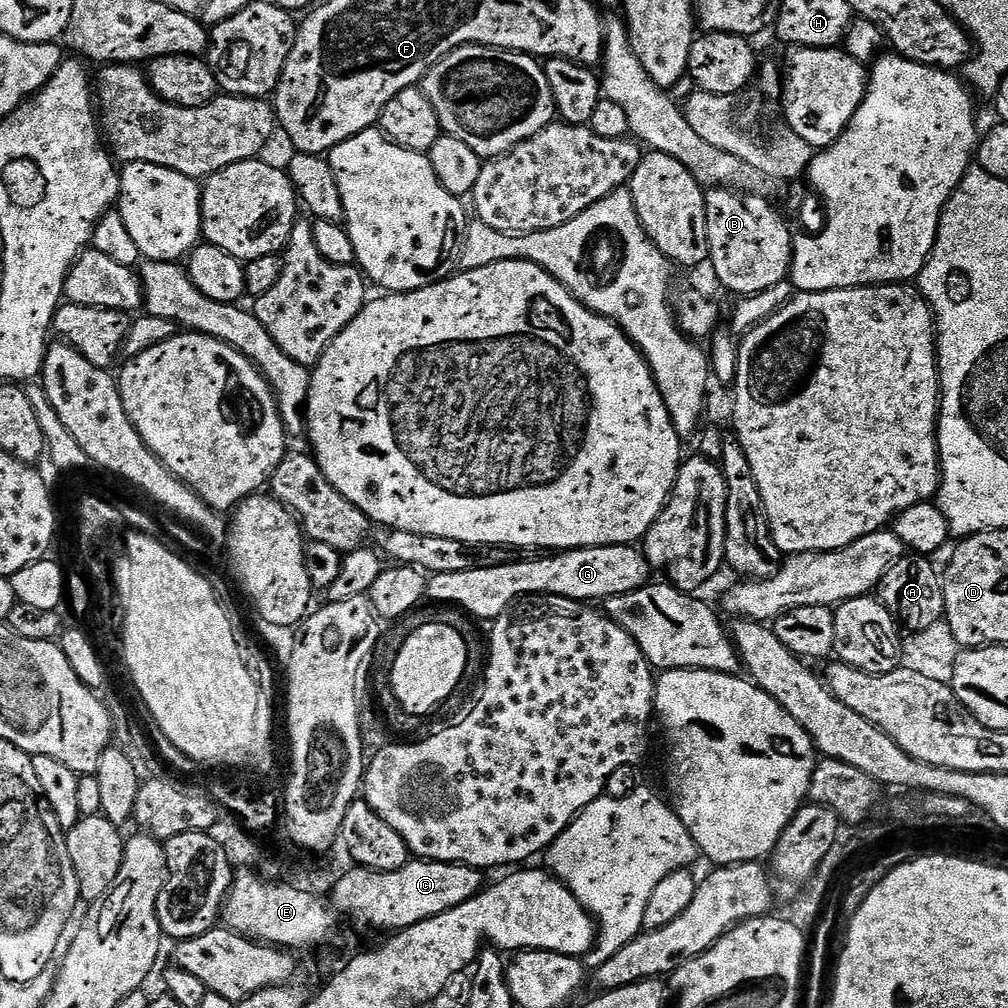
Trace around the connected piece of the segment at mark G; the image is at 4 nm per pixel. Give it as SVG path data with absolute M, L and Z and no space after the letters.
M611 544L601 548L573 548L561 551L559 554L545 556L548 556L545 560L525 559L519 564L498 566L490 570L466 570L462 574L435 574L428 581L427 599L429 601L437 600L440 604L456 604L452 606L471 614L473 617L481 616L482 619L488 620L487 622L492 622L495 621L496 617L509 611L510 605L508 603L515 596L528 596L531 592L545 592L548 596L556 596L552 598L567 598L581 602L603 602L610 596L626 594L635 588L643 588L650 580L648 559L639 547L630 544Z

